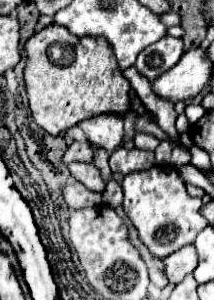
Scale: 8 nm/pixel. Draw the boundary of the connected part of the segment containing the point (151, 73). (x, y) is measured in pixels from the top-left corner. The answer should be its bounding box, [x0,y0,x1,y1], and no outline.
[135,35,183,81]

